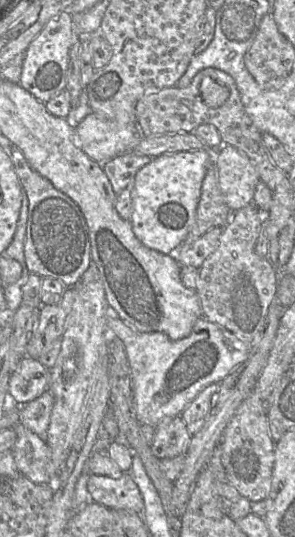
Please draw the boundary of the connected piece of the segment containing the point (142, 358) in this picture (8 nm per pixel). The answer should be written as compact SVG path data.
M202 316L186 337L177 340L170 339L163 332L136 331L119 317L110 321L106 319L106 327L124 343L131 372L133 411L142 425L155 427L163 418L179 416L204 388L213 383L220 383L250 356L249 347L242 340Z

